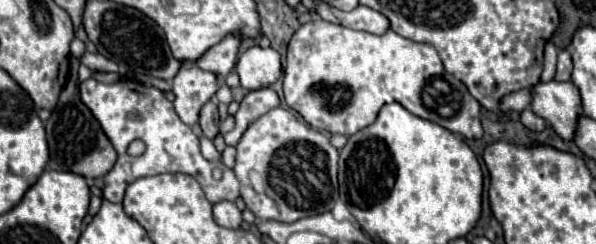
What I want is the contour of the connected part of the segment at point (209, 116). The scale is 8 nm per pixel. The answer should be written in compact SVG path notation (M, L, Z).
M209 101L203 105L201 109L201 117L199 117L199 125L203 129L203 135L207 139L215 139L219 135L219 111L217 111L217 103Z

